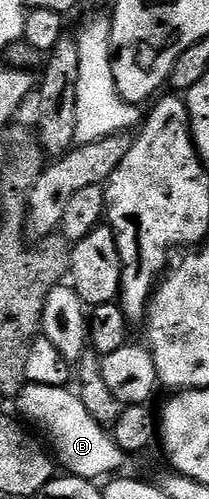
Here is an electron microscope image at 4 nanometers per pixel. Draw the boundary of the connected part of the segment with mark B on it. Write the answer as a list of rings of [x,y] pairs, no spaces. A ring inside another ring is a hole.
[[[27,382],[18,391],[16,403],[18,403],[19,412],[17,415],[27,425],[37,429],[48,444],[48,439],[50,439],[49,447],[52,449],[57,463],[61,467],[63,464],[66,467],[63,469],[69,475],[98,482],[101,481],[101,476],[109,477],[111,474],[123,471],[121,470],[122,463],[128,460],[127,453],[122,452],[120,446],[116,446],[113,435],[107,429],[101,428],[92,418],[92,414],[88,414],[84,402],[80,402],[77,391],[71,390],[69,387],[40,386]]]

